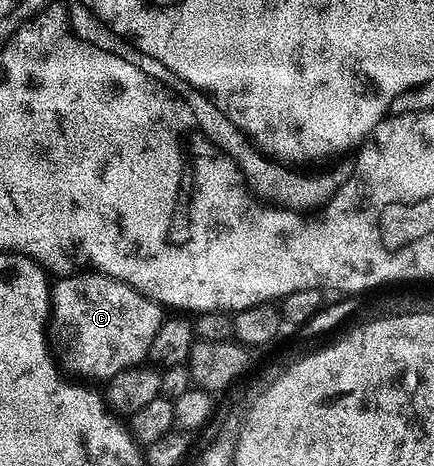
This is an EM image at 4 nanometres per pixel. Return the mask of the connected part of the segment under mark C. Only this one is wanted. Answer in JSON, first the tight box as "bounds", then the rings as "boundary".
{"bounds":[47,271,163,383],"boundary":[[[78,271],[52,282],[47,324],[49,347],[58,366],[70,378],[80,379],[85,383],[105,383],[110,377],[119,375],[119,371],[127,371],[148,358],[155,331],[159,331],[163,320],[161,313],[162,306],[135,291],[127,283],[116,281],[106,273]]]}

